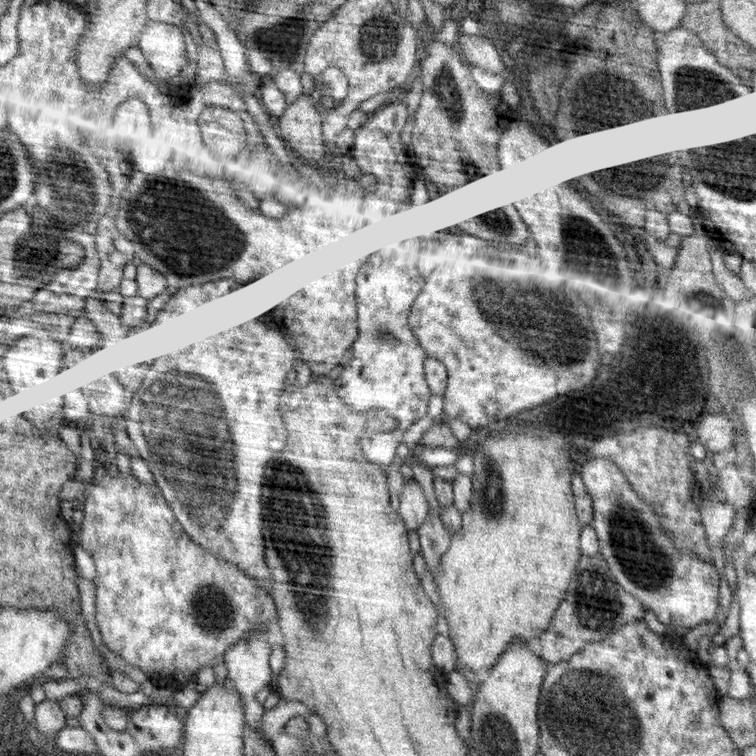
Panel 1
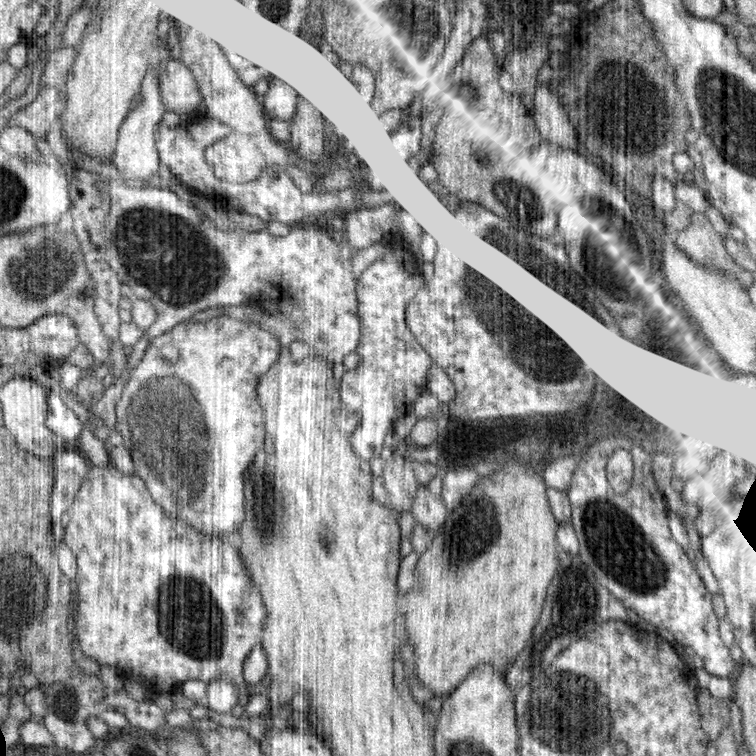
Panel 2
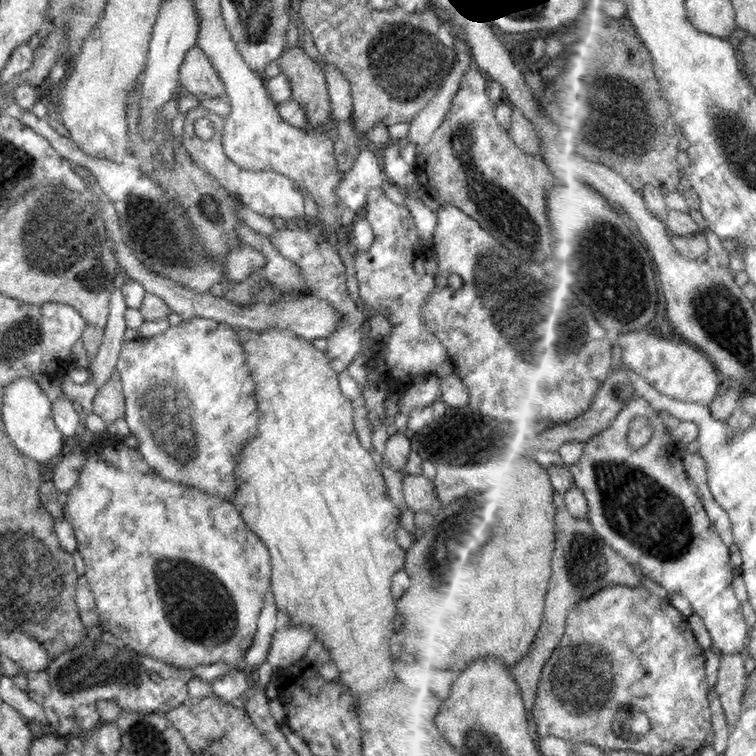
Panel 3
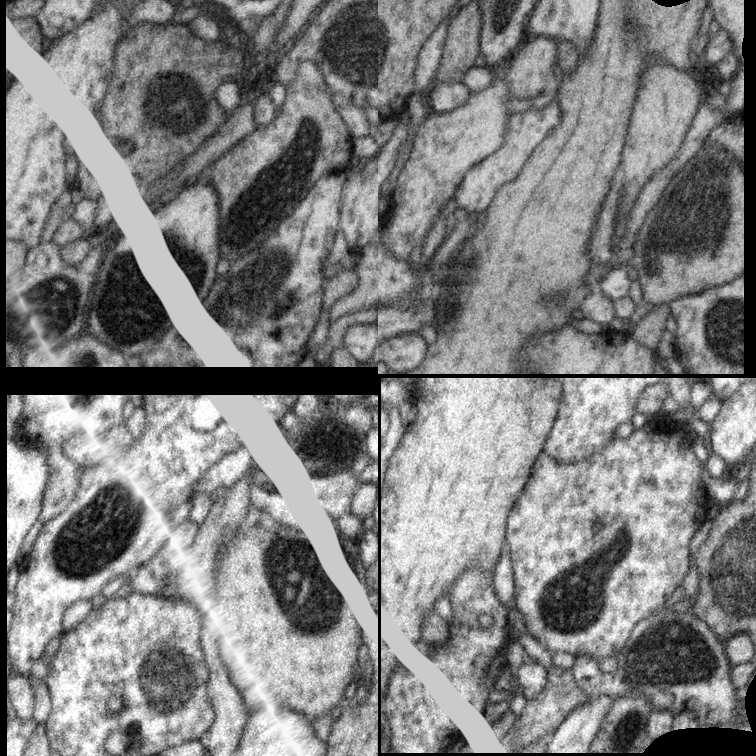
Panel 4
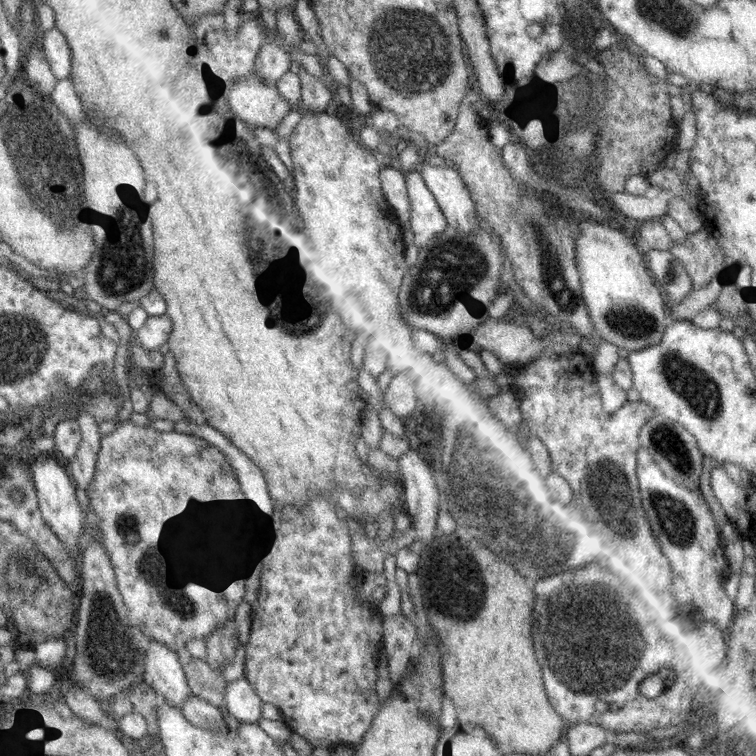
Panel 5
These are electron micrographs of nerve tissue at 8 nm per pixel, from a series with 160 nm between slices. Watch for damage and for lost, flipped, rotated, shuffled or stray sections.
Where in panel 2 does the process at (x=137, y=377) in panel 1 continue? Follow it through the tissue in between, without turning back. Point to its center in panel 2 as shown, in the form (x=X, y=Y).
(x=36, y=275)

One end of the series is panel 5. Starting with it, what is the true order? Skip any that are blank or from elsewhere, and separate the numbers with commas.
5, 4, 3, 2, 1

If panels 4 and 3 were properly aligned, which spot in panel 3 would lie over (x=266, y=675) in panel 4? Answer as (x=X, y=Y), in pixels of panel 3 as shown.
(x=496, y=641)

